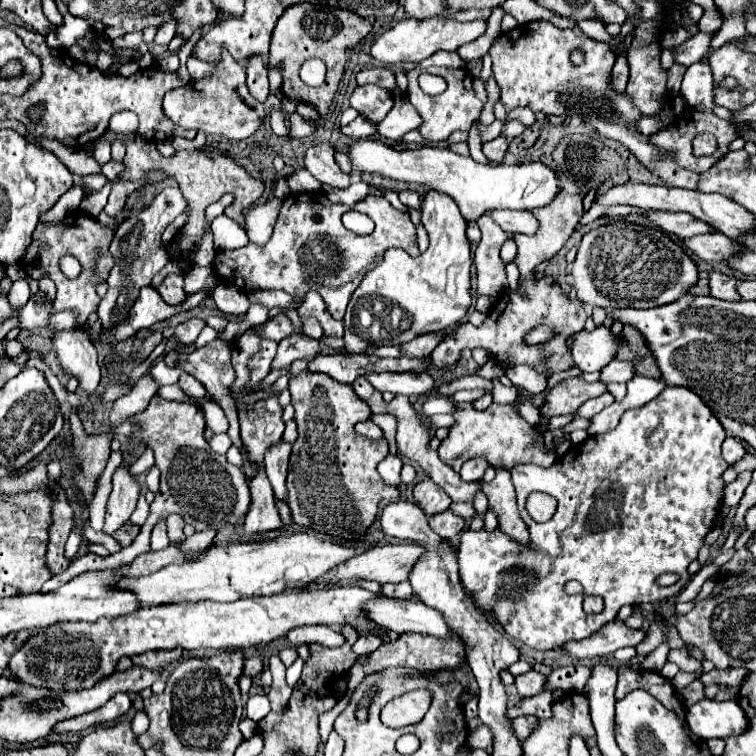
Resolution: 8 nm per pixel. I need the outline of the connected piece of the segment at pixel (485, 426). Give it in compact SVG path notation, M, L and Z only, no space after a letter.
M454 402L454 424L450 426L448 436L442 440L438 454L440 460L460 472L460 466L476 456L484 456L492 466L512 470L518 464L536 464L548 468L556 462L556 453L548 452L543 436L532 428L518 412L514 404L508 406L490 406L486 410L476 410L472 402Z

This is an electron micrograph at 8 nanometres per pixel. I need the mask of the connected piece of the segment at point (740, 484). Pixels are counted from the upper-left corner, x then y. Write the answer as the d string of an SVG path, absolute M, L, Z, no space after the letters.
M740 472L734 482L724 484L724 488L722 488L722 500L720 500L724 508L736 508L736 504L740 502L746 486L750 484L750 476L752 476L750 472Z

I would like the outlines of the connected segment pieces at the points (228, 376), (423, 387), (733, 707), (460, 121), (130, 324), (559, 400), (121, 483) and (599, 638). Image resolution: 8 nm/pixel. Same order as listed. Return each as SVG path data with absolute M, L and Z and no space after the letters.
M216 340L212 344L206 344L204 348L198 348L194 350L192 354L186 356L186 362L180 362L178 358L182 356L182 352L178 350L170 350L166 356L164 356L164 362L168 366L178 366L182 368L184 372L188 372L190 376L194 376L198 382L202 382L202 386L206 388L206 392L210 394L210 398L226 412L226 418L230 422L230 428L228 428L228 436L232 438L232 444L242 452L244 450L244 442L240 440L240 424L238 424L238 418L236 418L236 402L234 402L234 396L232 396L232 384L236 380L236 374L232 370L232 364L230 364L230 344L224 342L224 340Z
M366 372L362 376L378 392L400 392L406 396L422 396L434 390L434 378L426 372Z
M700 700L688 708L688 728L704 738L730 738L746 730L748 718L736 700Z
M430 66L426 72L430 74L438 74L442 76L446 82L448 82L448 88L446 92L438 94L438 96L428 96L420 90L418 86L418 76L422 74L424 70L420 68L412 68L406 72L406 78L408 78L408 92L406 92L406 98L410 100L410 104L416 108L416 112L420 114L422 118L422 124L418 126L418 132L426 138L426 140L446 140L454 130L470 130L470 124L480 116L482 112L482 102L476 98L474 90L472 90L472 78L470 78L470 72L466 72L464 68L440 68L440 66Z
M146 288L140 292L140 298L136 300L128 320L124 320L116 330L102 330L100 340L106 340L106 342L126 340L132 334L136 334L140 328L150 328L152 324L162 322L170 316L176 316L178 312L186 312L200 306L206 300L206 296L208 296L208 290L202 290L192 294L188 300L184 300L178 306L168 306L154 288Z
M566 378L548 392L546 404L540 410L540 414L546 418L552 418L552 416L560 416L560 414L576 413L586 400L602 396L606 392L608 392L608 388L602 382L588 384L582 378Z
M118 466L112 476L112 494L106 504L106 524L104 532L112 534L124 522L130 520L138 496L140 496L140 480L128 470L128 466Z
M616 618L590 638L584 638L580 642L568 642L564 650L578 660L598 658L598 656L608 656L624 646L638 646L644 638L646 638L644 630L630 630L622 620Z

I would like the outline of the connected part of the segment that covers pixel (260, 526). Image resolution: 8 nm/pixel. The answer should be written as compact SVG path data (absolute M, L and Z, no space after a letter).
M260 468L258 474L252 476L248 486L250 486L250 492L252 492L252 504L250 504L250 510L244 518L244 530L248 534L256 534L256 532L280 528L282 520L280 520L280 514L274 506L272 486L266 478L264 468Z

